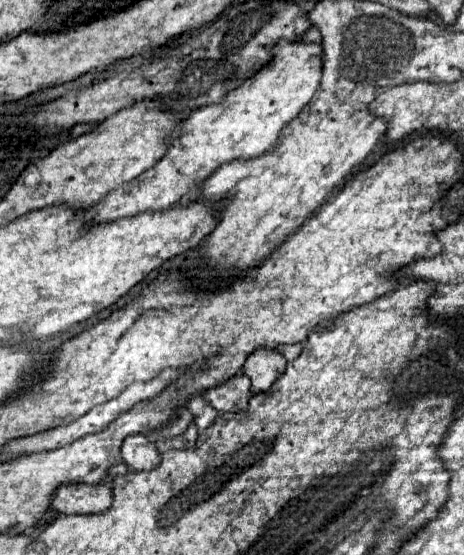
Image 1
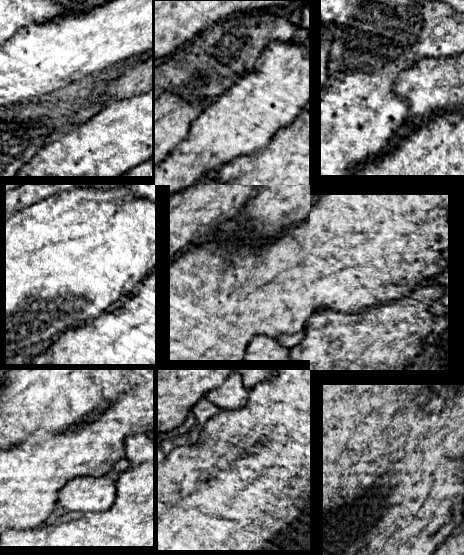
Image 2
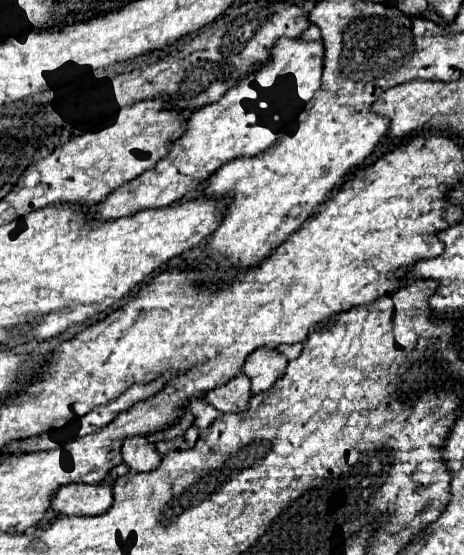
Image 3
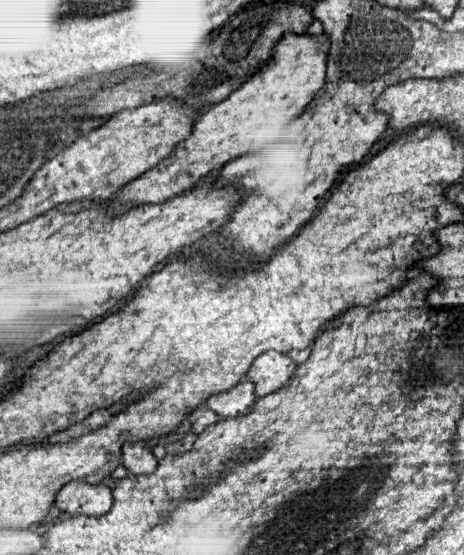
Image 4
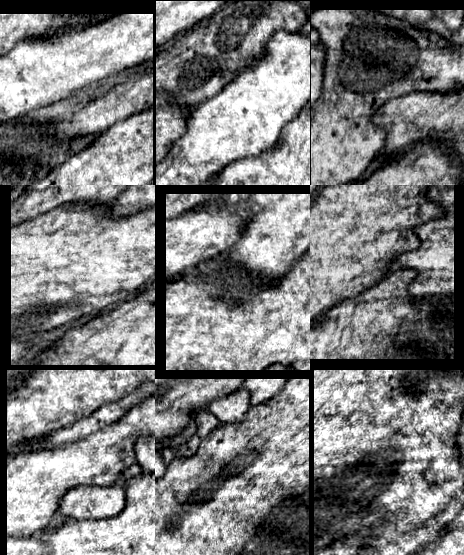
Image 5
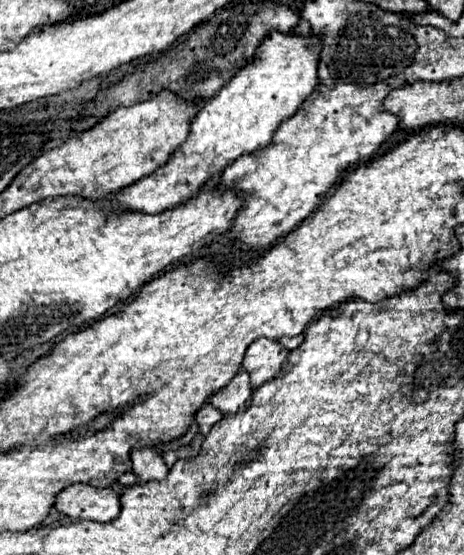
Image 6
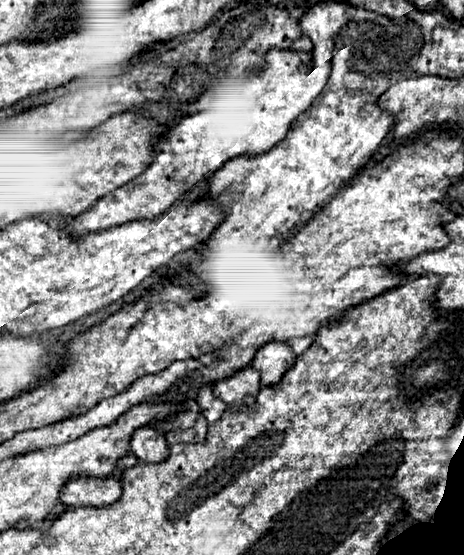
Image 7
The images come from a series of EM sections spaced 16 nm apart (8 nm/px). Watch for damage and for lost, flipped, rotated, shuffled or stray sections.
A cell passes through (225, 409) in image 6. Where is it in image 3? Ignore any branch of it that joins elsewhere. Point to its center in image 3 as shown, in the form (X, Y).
(235, 397)

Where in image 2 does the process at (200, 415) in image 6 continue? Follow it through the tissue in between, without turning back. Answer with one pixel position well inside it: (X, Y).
(205, 410)

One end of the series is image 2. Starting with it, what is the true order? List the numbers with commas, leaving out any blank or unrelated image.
2, 6, 4, 5, 3, 1, 7

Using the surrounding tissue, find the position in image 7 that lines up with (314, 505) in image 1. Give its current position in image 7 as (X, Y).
(324, 498)

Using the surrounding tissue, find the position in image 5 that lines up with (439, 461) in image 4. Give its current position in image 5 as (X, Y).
(449, 456)

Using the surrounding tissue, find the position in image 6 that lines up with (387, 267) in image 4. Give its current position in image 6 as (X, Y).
(399, 266)

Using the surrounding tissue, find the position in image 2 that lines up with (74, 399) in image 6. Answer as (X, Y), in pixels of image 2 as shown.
(68, 393)

